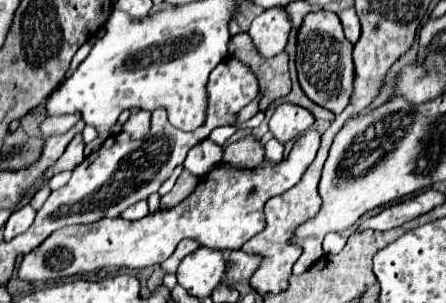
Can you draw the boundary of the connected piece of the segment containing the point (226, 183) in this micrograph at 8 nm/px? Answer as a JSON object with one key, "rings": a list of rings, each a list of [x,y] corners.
{"rings":[[[312,128],[294,142],[294,148],[290,152],[288,158],[282,160],[282,164],[260,164],[256,168],[230,168],[230,166],[216,166],[212,172],[208,172],[200,184],[196,186],[196,190],[182,200],[176,208],[170,210],[158,210],[156,214],[148,214],[142,220],[136,222],[128,222],[122,218],[104,218],[98,220],[96,224],[90,226],[72,226],[72,228],[60,228],[56,230],[52,236],[48,236],[48,240],[44,240],[44,244],[40,244],[40,248],[36,252],[30,252],[28,256],[22,258],[20,270],[18,270],[18,278],[20,280],[28,280],[28,282],[48,282],[48,280],[58,280],[58,278],[66,278],[66,276],[74,276],[80,272],[92,272],[92,270],[100,270],[104,266],[126,266],[126,268],[144,268],[144,266],[154,266],[154,264],[162,264],[176,248],[176,244],[184,238],[192,238],[196,242],[200,242],[202,246],[208,248],[216,248],[216,250],[238,250],[244,242],[248,242],[252,236],[260,234],[264,230],[264,204],[268,198],[278,196],[286,190],[290,190],[300,176],[306,172],[306,168],[312,164],[316,152],[320,146],[320,134],[316,134]]]}

